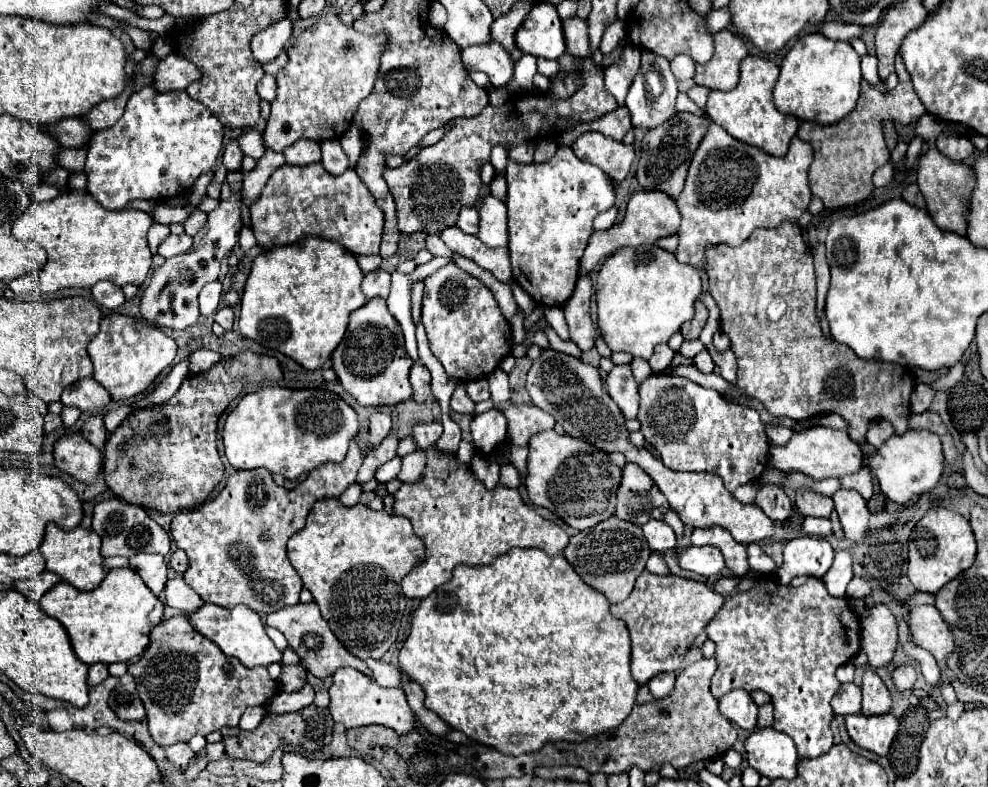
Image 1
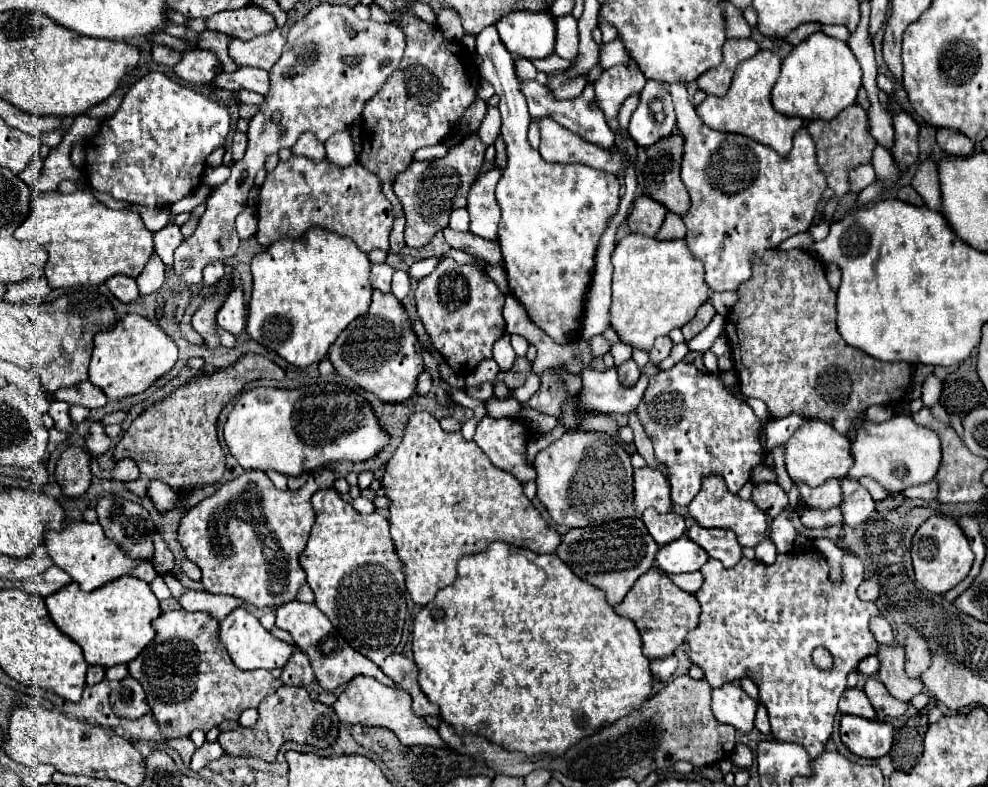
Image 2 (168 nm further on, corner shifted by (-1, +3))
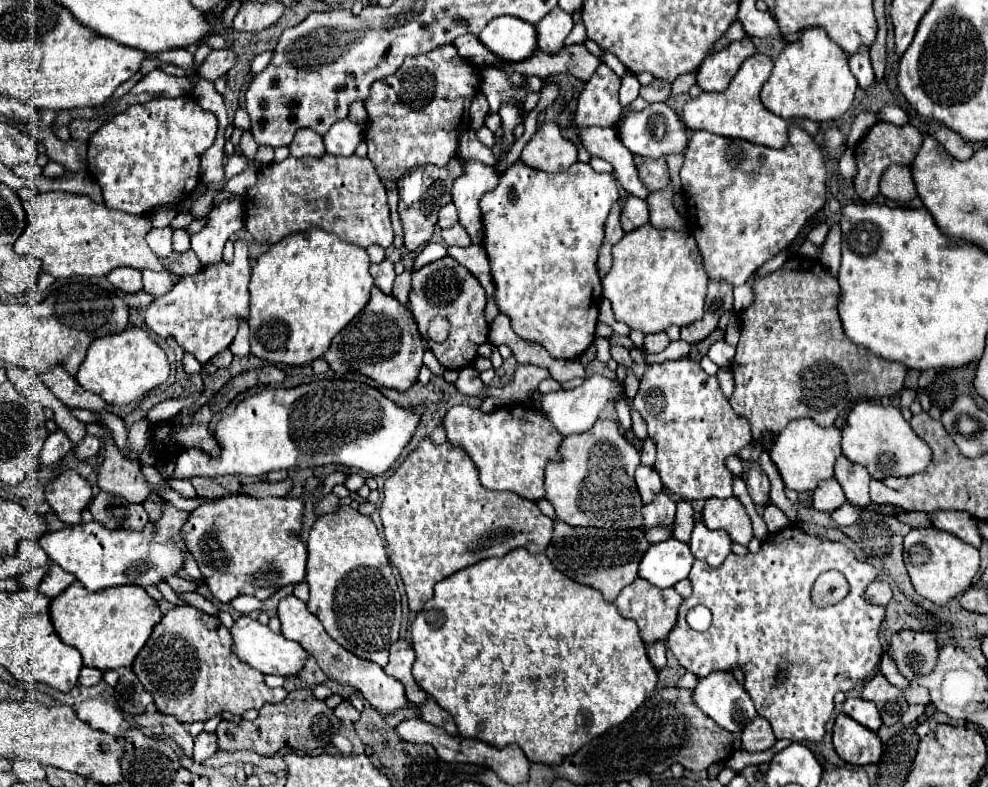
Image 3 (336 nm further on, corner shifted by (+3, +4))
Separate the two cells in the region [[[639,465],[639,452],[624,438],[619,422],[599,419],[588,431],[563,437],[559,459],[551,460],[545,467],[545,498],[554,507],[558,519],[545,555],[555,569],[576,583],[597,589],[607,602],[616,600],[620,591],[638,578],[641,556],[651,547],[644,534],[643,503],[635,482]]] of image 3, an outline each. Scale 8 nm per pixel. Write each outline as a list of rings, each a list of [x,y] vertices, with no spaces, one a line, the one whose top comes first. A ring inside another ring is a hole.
[[[612,419],[596,420],[584,433],[563,437],[559,459],[545,467],[544,490],[556,518],[571,527],[631,529],[643,528],[642,500],[635,482],[639,452]]]
[[[563,521],[554,523],[551,542],[545,551],[553,567],[576,583],[600,591],[605,601],[613,602],[624,587],[638,578],[641,556],[651,545],[644,528],[603,529],[571,527]]]

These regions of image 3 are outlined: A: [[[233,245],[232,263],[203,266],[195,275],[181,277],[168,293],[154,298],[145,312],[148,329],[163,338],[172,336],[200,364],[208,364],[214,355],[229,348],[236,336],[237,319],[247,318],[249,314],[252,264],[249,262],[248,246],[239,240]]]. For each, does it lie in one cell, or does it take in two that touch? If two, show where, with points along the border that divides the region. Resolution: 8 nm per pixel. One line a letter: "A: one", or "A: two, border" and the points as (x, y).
A: one

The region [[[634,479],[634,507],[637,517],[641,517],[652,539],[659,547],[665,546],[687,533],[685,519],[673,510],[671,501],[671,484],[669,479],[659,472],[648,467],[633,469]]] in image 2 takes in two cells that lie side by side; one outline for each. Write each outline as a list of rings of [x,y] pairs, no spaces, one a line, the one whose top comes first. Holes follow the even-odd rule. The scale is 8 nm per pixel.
[[[647,465],[645,468],[633,469],[633,479],[633,502],[637,517],[641,517],[647,508],[654,508],[661,513],[670,512],[674,508],[671,484],[662,472]]]
[[[647,508],[641,519],[659,547],[665,546],[687,533],[684,517],[673,509],[670,509],[670,512],[661,513],[654,508]]]

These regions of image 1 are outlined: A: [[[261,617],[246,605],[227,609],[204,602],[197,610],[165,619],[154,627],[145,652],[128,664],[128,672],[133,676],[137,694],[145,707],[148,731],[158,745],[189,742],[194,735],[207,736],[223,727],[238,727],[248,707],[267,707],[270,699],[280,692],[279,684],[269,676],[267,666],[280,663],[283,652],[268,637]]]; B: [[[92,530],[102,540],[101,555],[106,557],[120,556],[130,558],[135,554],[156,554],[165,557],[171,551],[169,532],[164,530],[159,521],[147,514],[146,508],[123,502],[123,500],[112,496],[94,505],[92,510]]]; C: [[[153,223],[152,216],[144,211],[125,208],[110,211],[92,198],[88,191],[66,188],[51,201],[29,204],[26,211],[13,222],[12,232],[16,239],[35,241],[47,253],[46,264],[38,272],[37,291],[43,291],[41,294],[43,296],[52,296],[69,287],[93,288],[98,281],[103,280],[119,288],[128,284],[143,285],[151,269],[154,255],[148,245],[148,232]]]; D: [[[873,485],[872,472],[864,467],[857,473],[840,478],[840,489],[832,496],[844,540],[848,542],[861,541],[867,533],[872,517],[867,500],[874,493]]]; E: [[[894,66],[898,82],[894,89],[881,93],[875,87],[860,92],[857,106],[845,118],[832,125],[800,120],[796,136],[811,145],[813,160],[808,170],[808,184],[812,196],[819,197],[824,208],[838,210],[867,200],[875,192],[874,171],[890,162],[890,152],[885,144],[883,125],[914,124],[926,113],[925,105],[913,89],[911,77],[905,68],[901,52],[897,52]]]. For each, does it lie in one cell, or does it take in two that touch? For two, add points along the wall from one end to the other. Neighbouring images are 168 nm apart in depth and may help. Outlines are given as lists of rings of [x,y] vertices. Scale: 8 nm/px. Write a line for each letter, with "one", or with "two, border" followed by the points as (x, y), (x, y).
A: two, border (186, 614), (190, 625), (225, 654), (234, 656), (247, 667), (266, 667)
B: one
C: one
D: two, border (840, 488), (856, 490), (866, 500)
E: one

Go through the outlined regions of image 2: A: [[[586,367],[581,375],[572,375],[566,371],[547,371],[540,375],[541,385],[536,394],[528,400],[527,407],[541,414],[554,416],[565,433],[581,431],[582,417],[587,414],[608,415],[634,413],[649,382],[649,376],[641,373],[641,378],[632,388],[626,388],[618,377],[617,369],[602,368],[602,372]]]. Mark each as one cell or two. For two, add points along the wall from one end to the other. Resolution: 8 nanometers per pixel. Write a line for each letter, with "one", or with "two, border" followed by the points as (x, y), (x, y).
A: two, border (581, 375), (579, 391), (562, 405), (559, 419)

